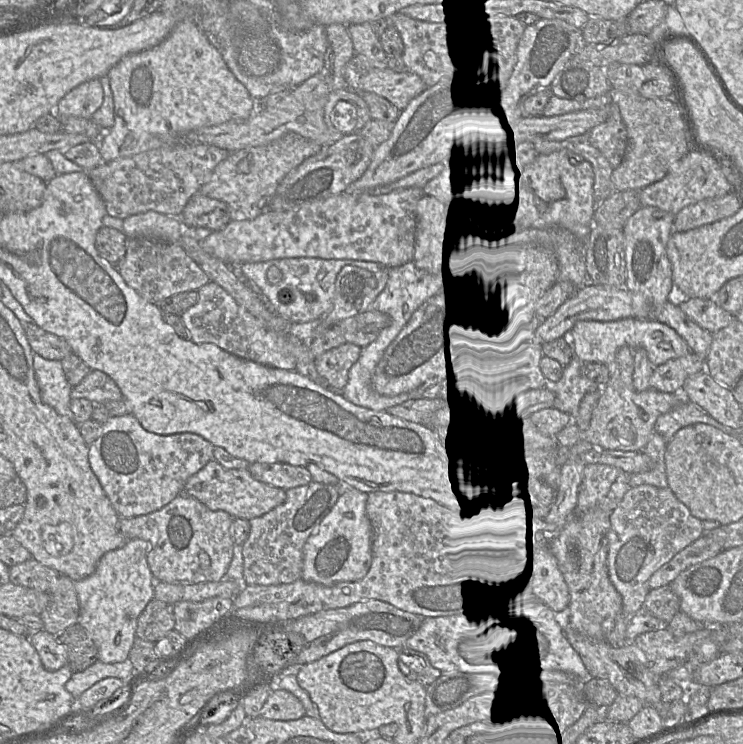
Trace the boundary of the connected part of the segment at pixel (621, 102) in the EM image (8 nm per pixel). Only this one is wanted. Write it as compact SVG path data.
M611 88L606 101L618 108L627 133L627 147L619 166L612 170L614 190L639 191L663 179L672 166L689 152L682 112L670 98L644 98L632 91Z

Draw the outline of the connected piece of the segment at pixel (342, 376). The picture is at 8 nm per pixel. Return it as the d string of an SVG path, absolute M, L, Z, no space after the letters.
M347 342L316 358L317 371L328 382L329 389L343 392L350 369L358 361L361 350L359 345Z

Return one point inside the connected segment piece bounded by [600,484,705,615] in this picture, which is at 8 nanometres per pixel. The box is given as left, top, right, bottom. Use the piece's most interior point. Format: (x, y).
(650, 525)

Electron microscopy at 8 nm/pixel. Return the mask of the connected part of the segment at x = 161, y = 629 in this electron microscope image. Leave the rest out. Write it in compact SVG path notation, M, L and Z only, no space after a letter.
M153 599L138 618L136 638L156 643L175 628L173 606Z

